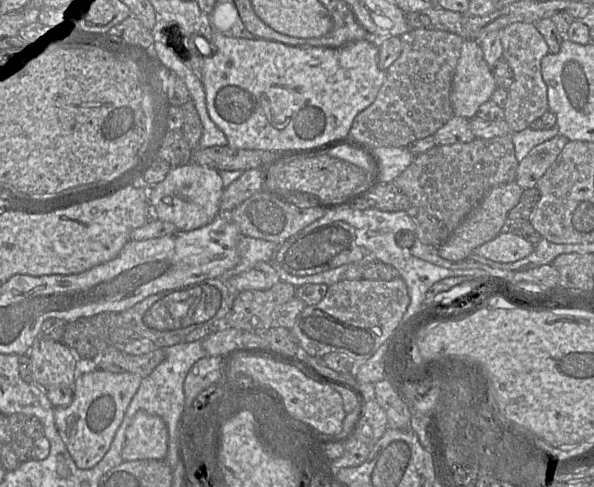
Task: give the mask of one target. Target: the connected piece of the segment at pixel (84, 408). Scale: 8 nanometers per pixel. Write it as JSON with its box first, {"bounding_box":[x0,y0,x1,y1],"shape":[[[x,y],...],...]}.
{"bounding_box":[54,369,142,469],"shape":[[[97,369],[76,378],[70,405],[54,407],[58,433],[78,468],[91,469],[102,460],[141,382],[142,377],[134,373]]]}

